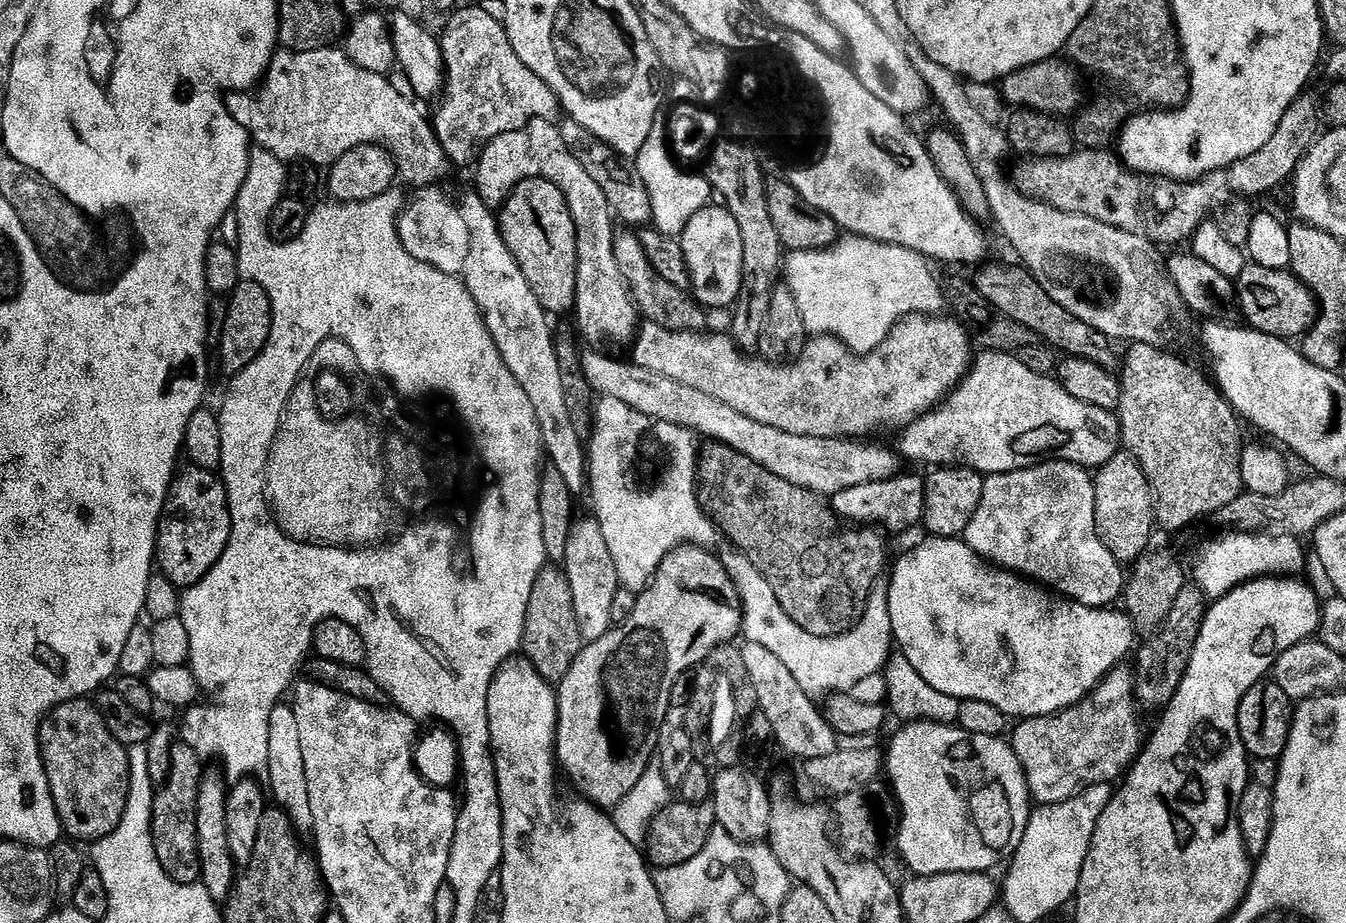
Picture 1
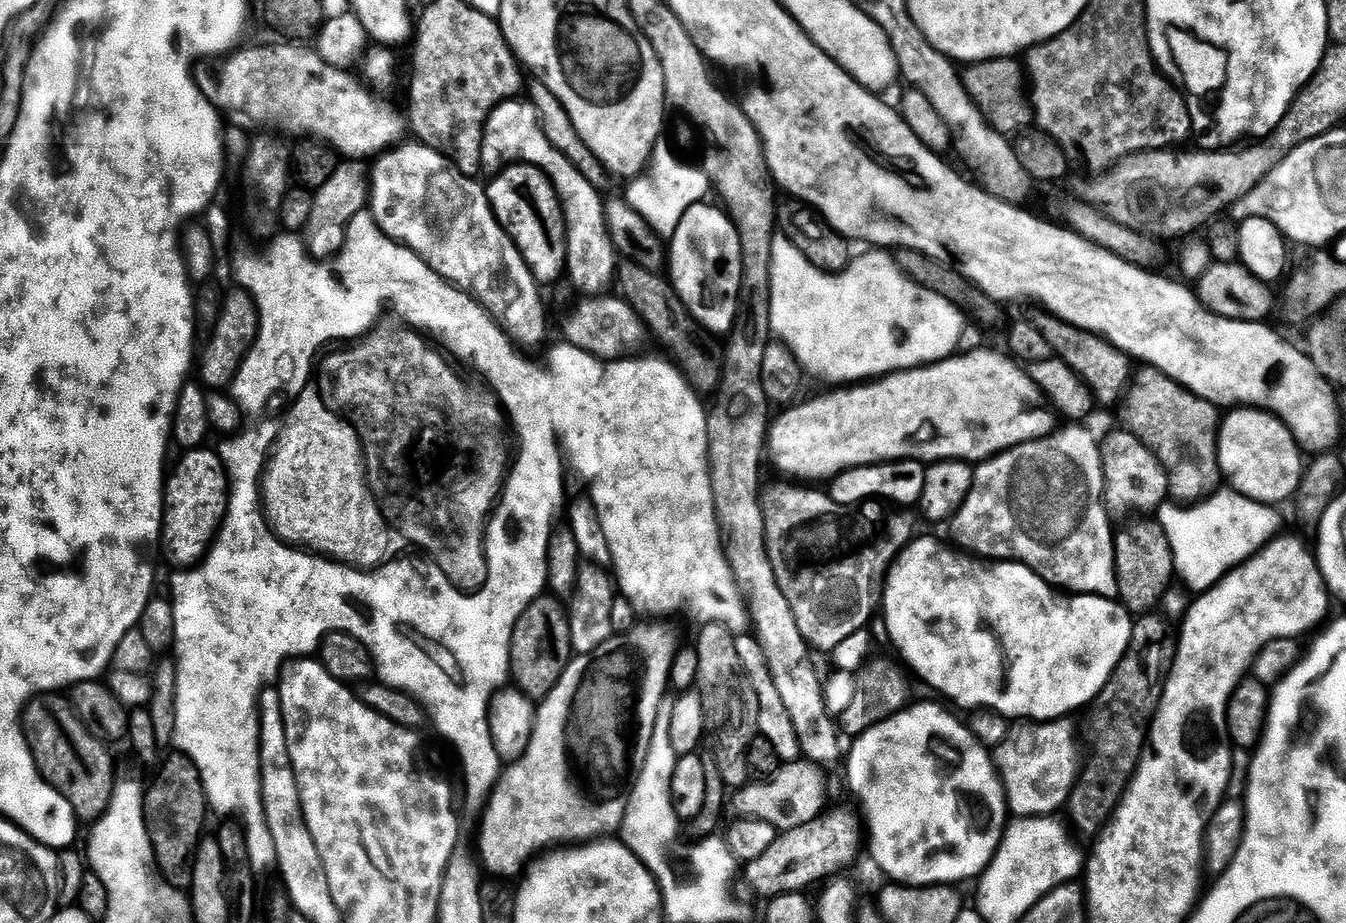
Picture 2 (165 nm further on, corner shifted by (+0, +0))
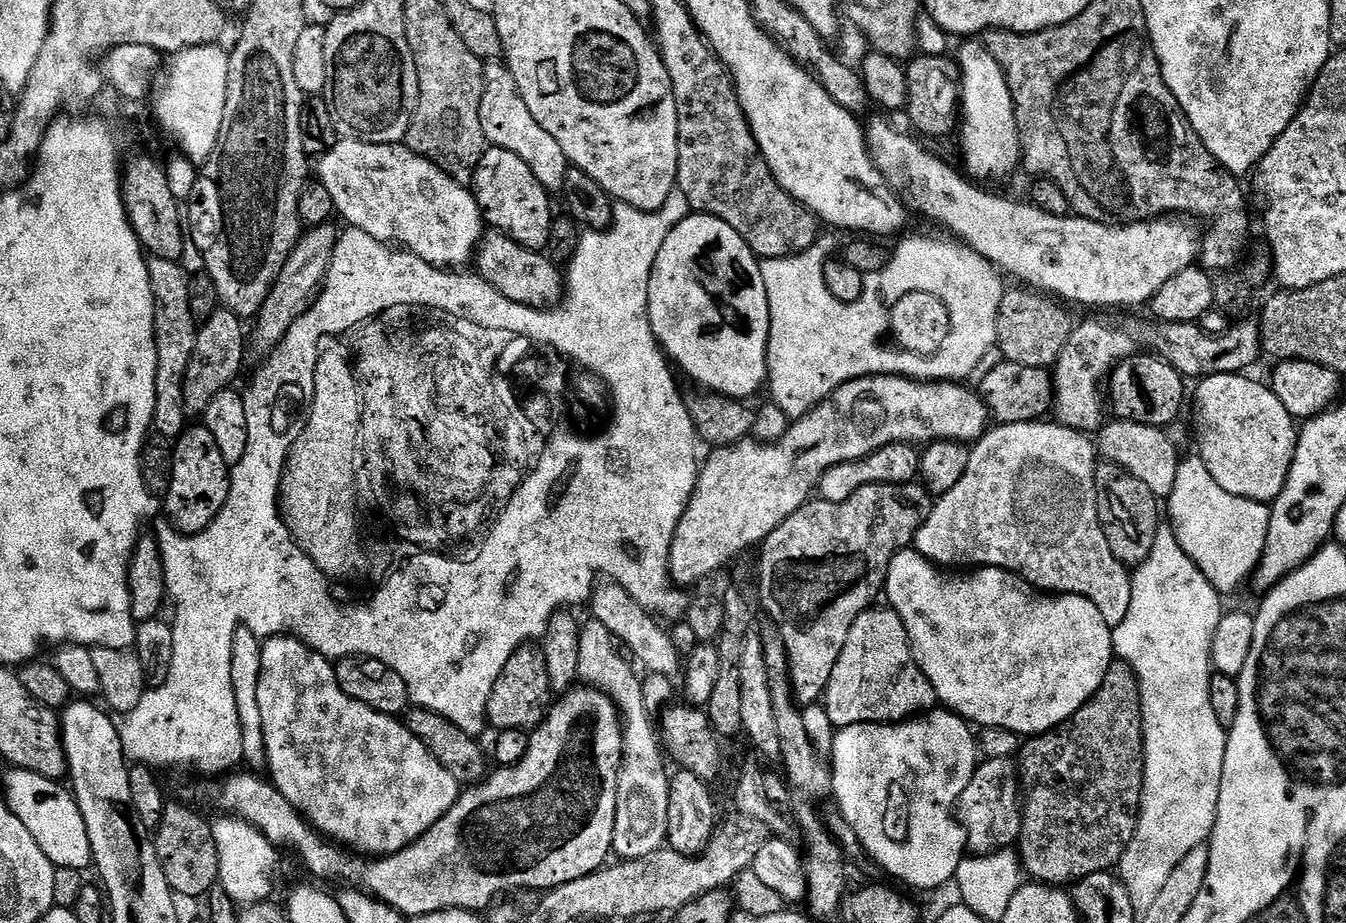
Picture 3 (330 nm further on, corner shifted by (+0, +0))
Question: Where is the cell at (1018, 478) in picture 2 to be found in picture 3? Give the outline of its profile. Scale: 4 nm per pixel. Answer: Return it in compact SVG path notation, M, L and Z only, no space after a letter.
M1033 422L1031 424L996 424L995 426L989 427L988 431L985 432L979 440L975 441L975 443L971 445L970 449L969 465L966 466L966 472L962 475L962 478L959 479L958 484L954 486L949 493L939 497L939 499L933 503L930 518L926 518L926 522L918 530L918 534L916 535L916 539L914 541L915 551L922 553L926 559L931 560L932 563L937 566L947 566L952 570L959 569L959 564L972 564L968 566L979 566L981 568L1005 568L1006 571L1014 572L1017 576L1021 576L1027 584L1032 584L1034 587L1039 588L1042 592L1049 594L1063 594L1066 596L1081 596L1090 602L1094 602L1094 606L1098 606L1098 611L1101 612L1102 618L1106 618L1106 622L1109 626L1111 626L1111 628L1117 628L1122 622L1122 618L1126 618L1126 610L1130 610L1132 578L1129 569L1122 562L1118 562L1118 558L1114 558L1114 550L1110 550L1110 542L1106 542L1106 534L1102 534L1102 526L1098 522L1098 502L1096 501L1096 465L1098 463L1097 445L1093 443L1093 441L1089 439L1085 433L1079 432L1078 430L1070 430L1066 426L1062 426L1061 424L1055 422Z

